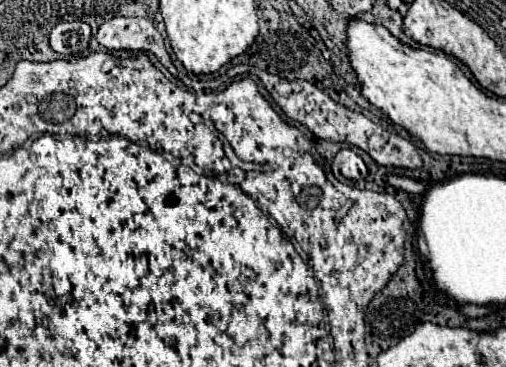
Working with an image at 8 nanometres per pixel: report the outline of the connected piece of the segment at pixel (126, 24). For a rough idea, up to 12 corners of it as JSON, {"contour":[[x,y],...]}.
{"contour":[[116,17],[96,35],[108,51],[148,51],[192,87],[174,67],[162,35],[144,17]]}

